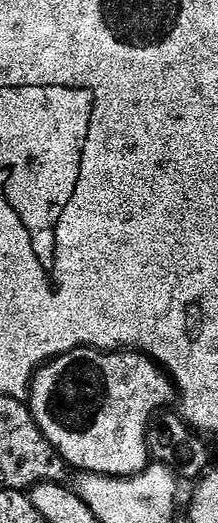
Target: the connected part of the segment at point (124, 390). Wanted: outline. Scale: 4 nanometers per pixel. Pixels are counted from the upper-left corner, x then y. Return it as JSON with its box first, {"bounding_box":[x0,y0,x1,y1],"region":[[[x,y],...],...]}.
{"bounding_box":[28,348,176,478],"region":[[[83,348],[81,350],[73,350],[67,354],[61,354],[59,358],[54,358],[51,362],[46,363],[46,365],[34,375],[34,380],[30,383],[28,405],[30,411],[34,414],[36,424],[42,429],[46,439],[60,452],[60,456],[65,460],[67,467],[74,469],[75,466],[76,469],[82,470],[81,472],[97,474],[104,478],[133,478],[135,474],[141,474],[147,466],[151,465],[152,455],[148,435],[151,433],[152,423],[159,411],[166,408],[161,408],[161,406],[168,405],[170,401],[175,401],[175,398],[176,387],[174,383],[170,381],[170,375],[167,374],[158,363],[151,360],[148,355],[140,354],[132,350],[107,352],[105,350]]]}

